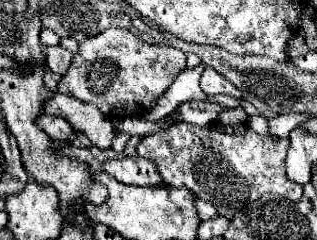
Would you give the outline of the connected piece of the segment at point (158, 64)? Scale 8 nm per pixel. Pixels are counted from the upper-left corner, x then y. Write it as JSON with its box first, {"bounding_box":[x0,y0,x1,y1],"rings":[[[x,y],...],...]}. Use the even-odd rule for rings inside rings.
{"bounding_box":[57,29,187,119],"rings":[[[105,29],[103,33],[79,43],[79,53],[73,55],[67,73],[57,85],[57,91],[81,99],[85,103],[93,103],[103,115],[113,115],[115,119],[143,117],[157,101],[157,97],[161,97],[169,89],[179,71],[185,69],[185,57],[187,55],[179,49],[171,49],[165,45],[149,45],[127,29]]]}

